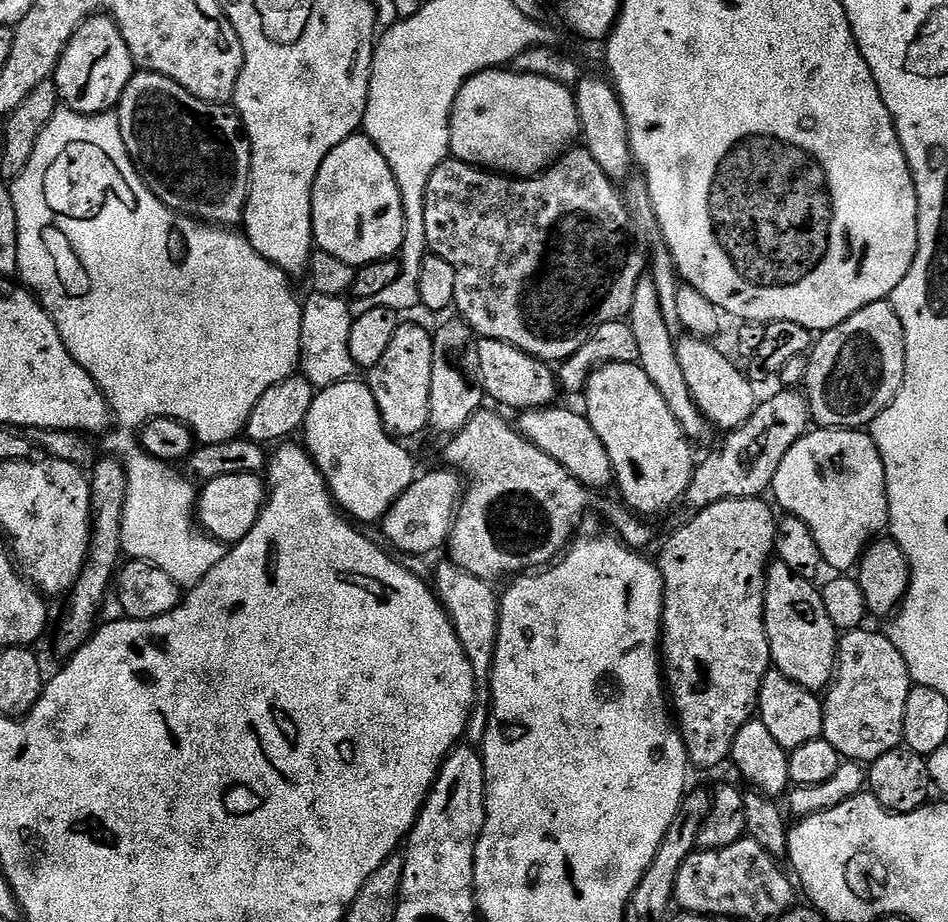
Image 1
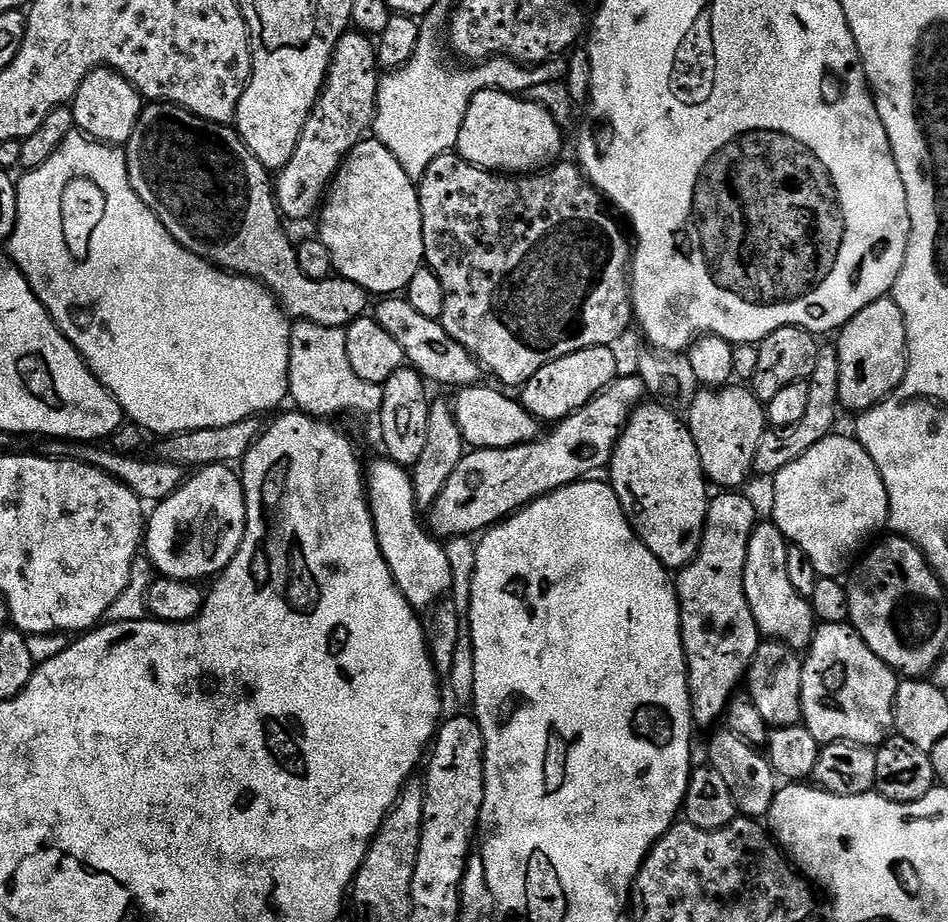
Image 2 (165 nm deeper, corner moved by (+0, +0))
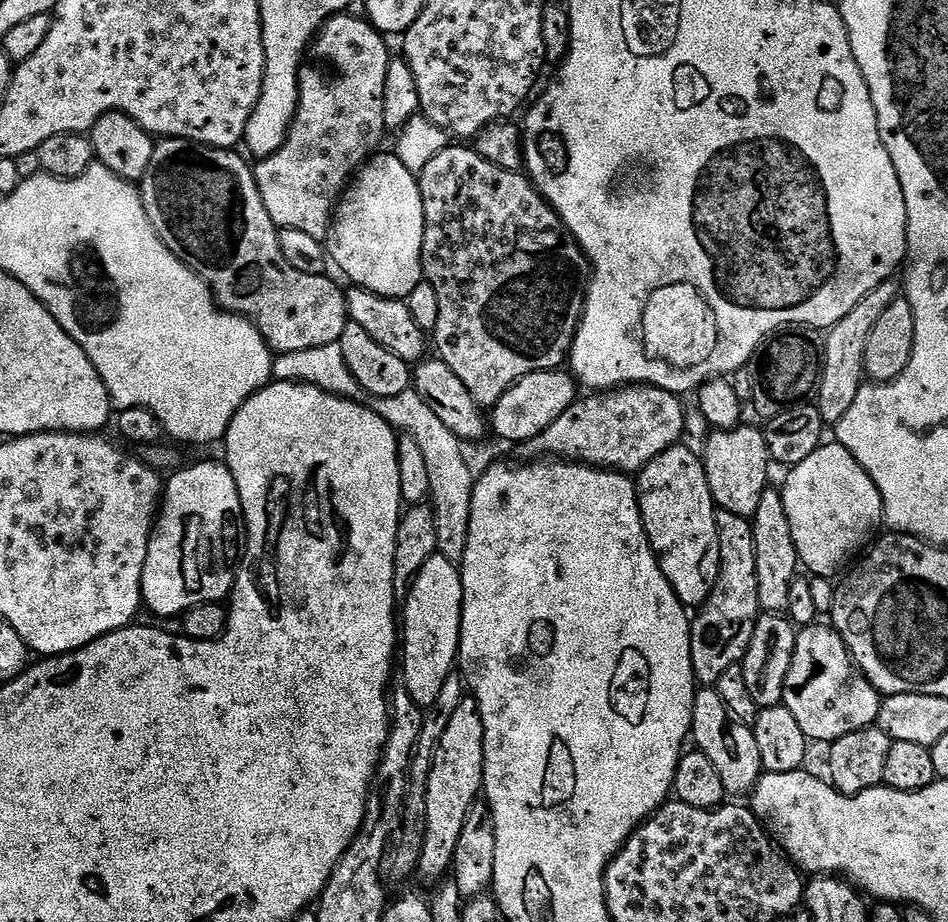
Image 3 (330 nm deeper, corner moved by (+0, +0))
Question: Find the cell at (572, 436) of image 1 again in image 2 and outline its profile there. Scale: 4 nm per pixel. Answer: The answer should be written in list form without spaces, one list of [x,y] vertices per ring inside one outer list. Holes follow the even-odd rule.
[[[473,386],[461,388],[455,393],[454,411],[456,414],[456,425],[462,434],[465,445],[469,449],[478,448],[509,448],[518,446],[536,439],[541,435],[541,421],[524,409],[519,399],[503,396],[501,389],[484,388],[485,386]]]

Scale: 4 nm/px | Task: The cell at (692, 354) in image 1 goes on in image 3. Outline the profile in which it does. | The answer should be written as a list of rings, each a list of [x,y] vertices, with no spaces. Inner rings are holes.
[[[747,426],[731,428],[725,432],[713,431],[711,438],[706,442],[702,459],[706,470],[706,482],[710,482],[710,494],[717,509],[752,517],[758,510],[758,502],[762,502],[762,494],[770,487],[770,457],[763,431],[759,427],[756,429]]]

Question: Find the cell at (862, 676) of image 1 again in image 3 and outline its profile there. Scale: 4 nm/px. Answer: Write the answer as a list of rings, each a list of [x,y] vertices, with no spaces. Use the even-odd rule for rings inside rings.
[[[817,622],[797,631],[794,659],[790,662],[790,674],[786,674],[784,687],[784,707],[794,714],[798,726],[802,726],[802,734],[806,734],[812,742],[837,740],[846,734],[854,734],[854,730],[873,727],[880,719],[882,693],[860,673],[859,666],[852,661],[846,642],[842,642],[835,628],[824,624]]]

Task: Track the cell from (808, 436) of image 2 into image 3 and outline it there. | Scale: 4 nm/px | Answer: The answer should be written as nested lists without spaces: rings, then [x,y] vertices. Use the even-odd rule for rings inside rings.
[[[899,279],[884,280],[877,288],[870,290],[846,318],[827,329],[824,342],[824,369],[820,375],[818,389],[818,407],[825,425],[834,426],[842,418],[846,418],[846,410],[854,406],[854,398],[858,398],[858,390],[866,383],[864,355],[866,342],[870,342],[870,330],[874,330],[874,322],[886,314],[888,307],[901,295],[902,284]]]

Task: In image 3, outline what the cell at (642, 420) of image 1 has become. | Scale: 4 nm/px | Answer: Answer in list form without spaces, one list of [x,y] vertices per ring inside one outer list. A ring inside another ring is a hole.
[[[683,443],[662,450],[638,473],[636,493],[640,496],[640,513],[650,546],[656,552],[662,574],[670,582],[676,597],[684,603],[685,609],[696,610],[708,601],[708,595],[716,589],[720,573],[720,528],[716,525],[717,507],[710,494],[710,482],[706,482],[704,461],[690,454]]]

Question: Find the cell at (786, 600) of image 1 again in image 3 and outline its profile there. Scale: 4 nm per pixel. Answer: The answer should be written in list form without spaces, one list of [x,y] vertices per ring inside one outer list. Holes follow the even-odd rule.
[[[770,486],[762,494],[762,502],[758,502],[758,510],[750,517],[752,529],[754,530],[754,550],[756,551],[756,561],[758,562],[758,602],[761,609],[768,614],[784,614],[788,611],[788,603],[790,602],[790,586],[798,578],[798,565],[800,564],[800,556],[796,553],[794,546],[794,534],[790,534],[790,518],[786,518],[786,502],[784,501],[783,491],[779,487]]]

